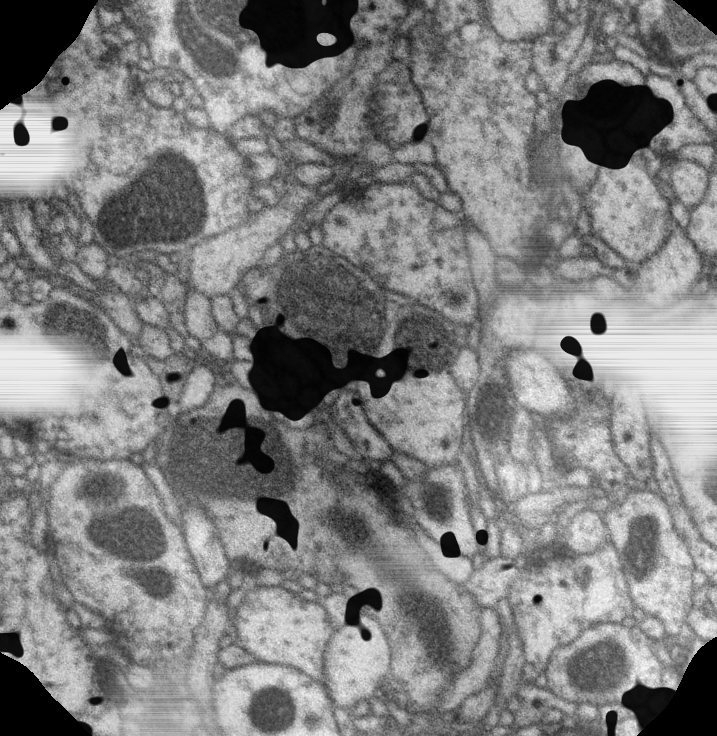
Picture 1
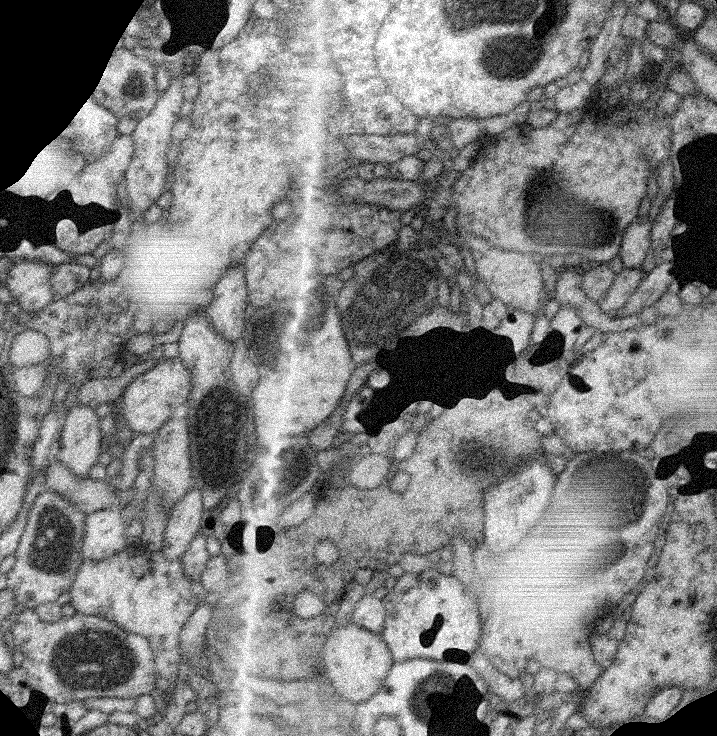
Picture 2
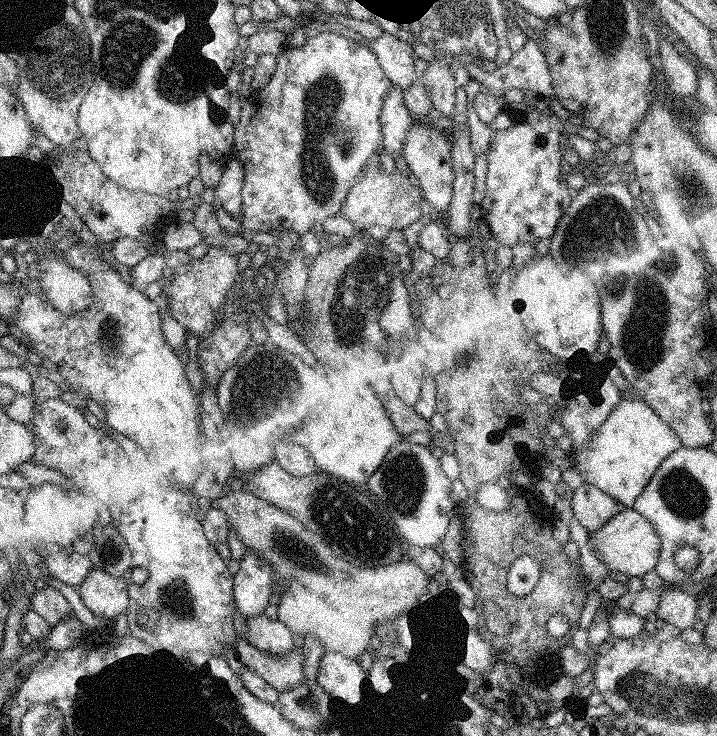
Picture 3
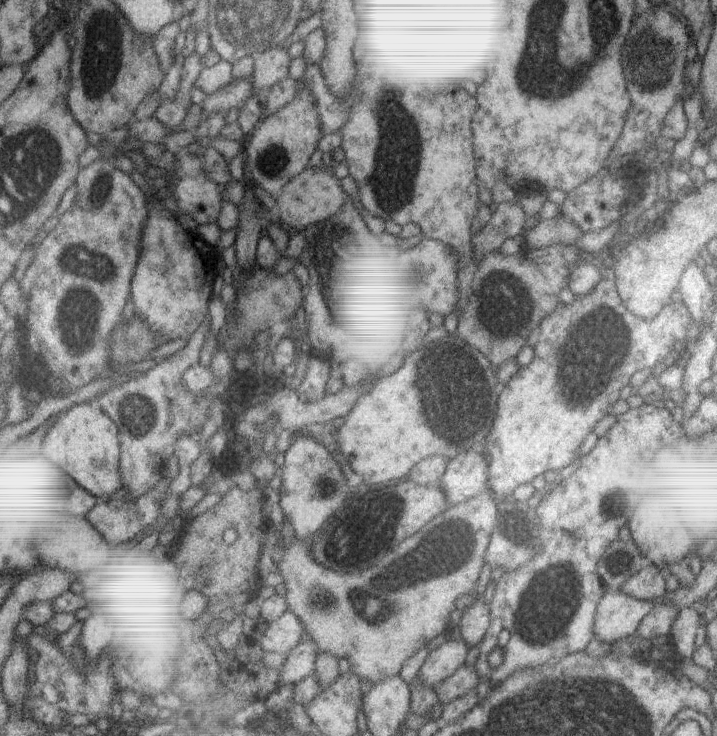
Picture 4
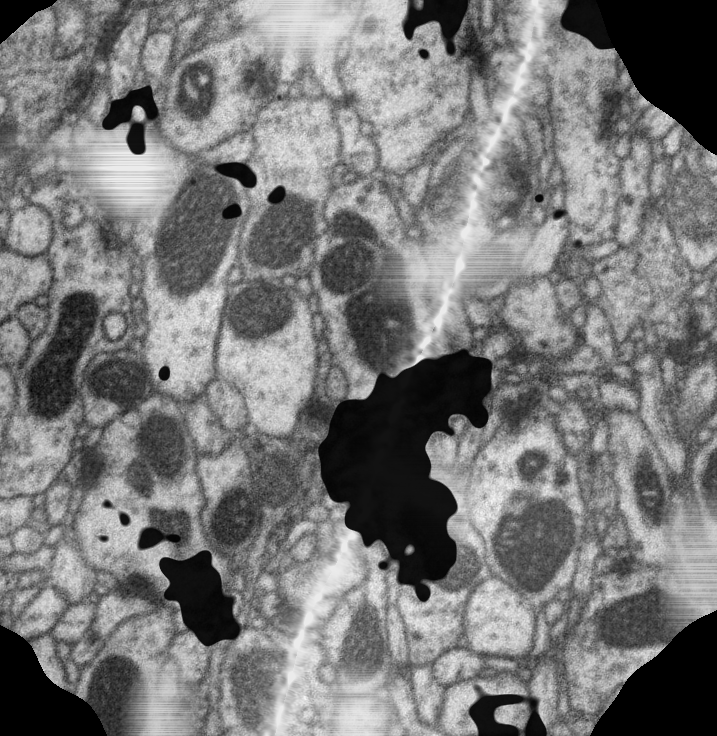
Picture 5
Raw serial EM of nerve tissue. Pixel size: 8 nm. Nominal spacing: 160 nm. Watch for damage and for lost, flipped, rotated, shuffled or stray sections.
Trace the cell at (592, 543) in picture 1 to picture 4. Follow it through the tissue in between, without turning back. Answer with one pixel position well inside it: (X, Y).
(386, 706)

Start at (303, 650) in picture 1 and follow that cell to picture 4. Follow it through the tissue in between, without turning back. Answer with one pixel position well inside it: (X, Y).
(83, 443)

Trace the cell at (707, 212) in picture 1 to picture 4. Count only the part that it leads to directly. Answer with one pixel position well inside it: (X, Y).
(647, 584)

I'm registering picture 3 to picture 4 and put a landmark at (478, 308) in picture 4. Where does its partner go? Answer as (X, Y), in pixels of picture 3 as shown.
(228, 312)

